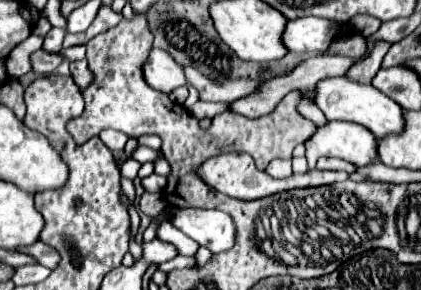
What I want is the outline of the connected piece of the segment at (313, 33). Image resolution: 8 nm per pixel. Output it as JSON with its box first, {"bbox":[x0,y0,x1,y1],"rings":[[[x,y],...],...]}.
{"bbox":[282,17,338,55],"rings":[[[302,17],[288,21],[282,41],[292,53],[306,55],[322,55],[328,49],[330,41],[338,31],[338,23],[334,19],[314,19]]]}

